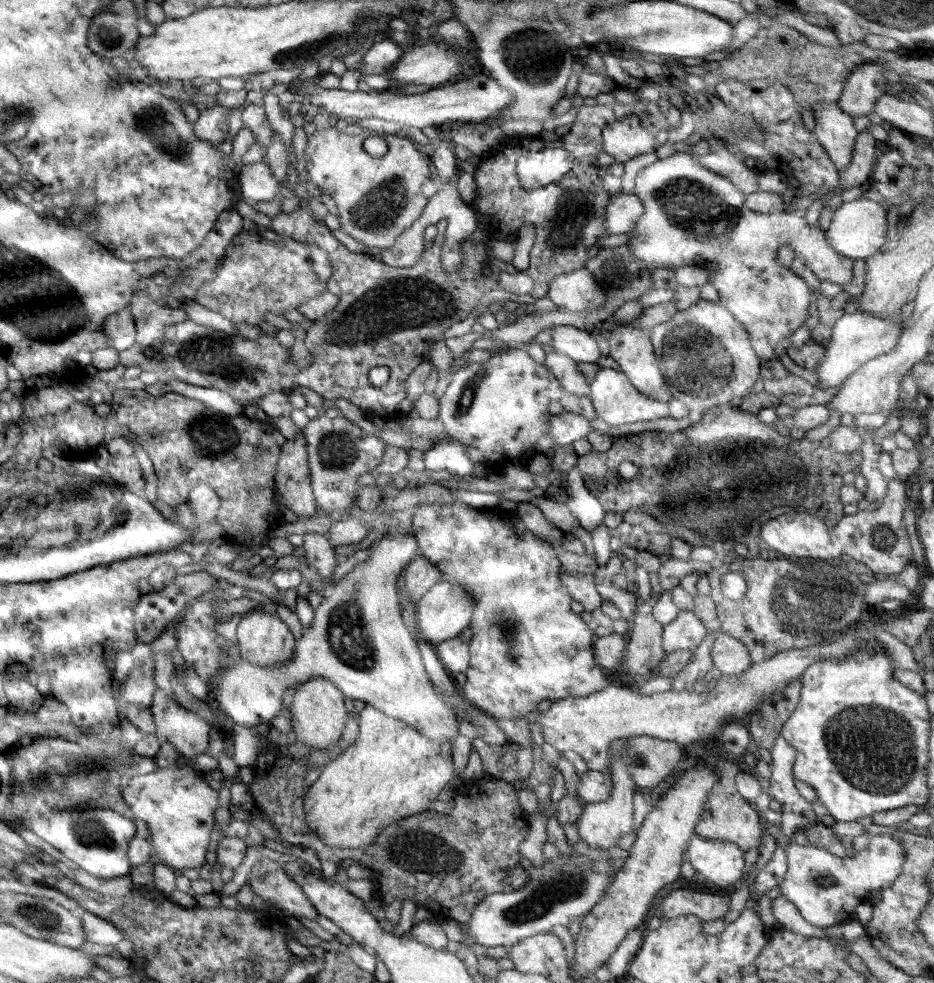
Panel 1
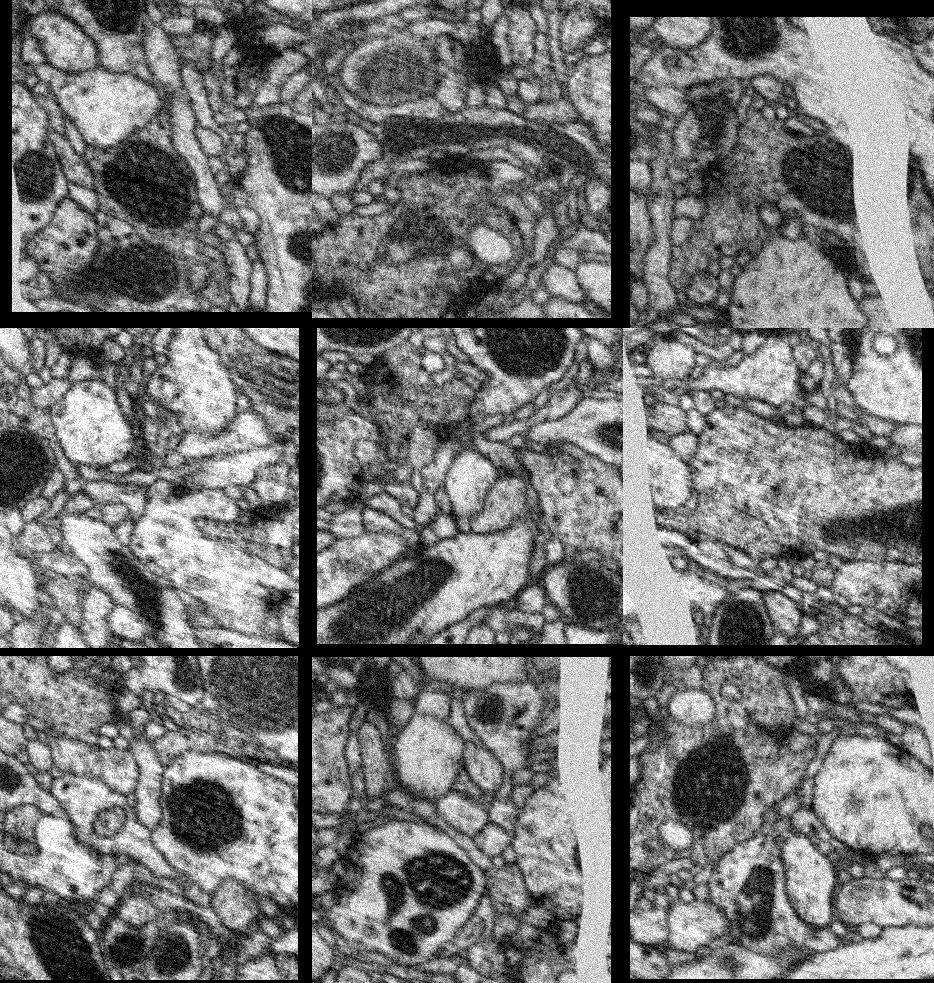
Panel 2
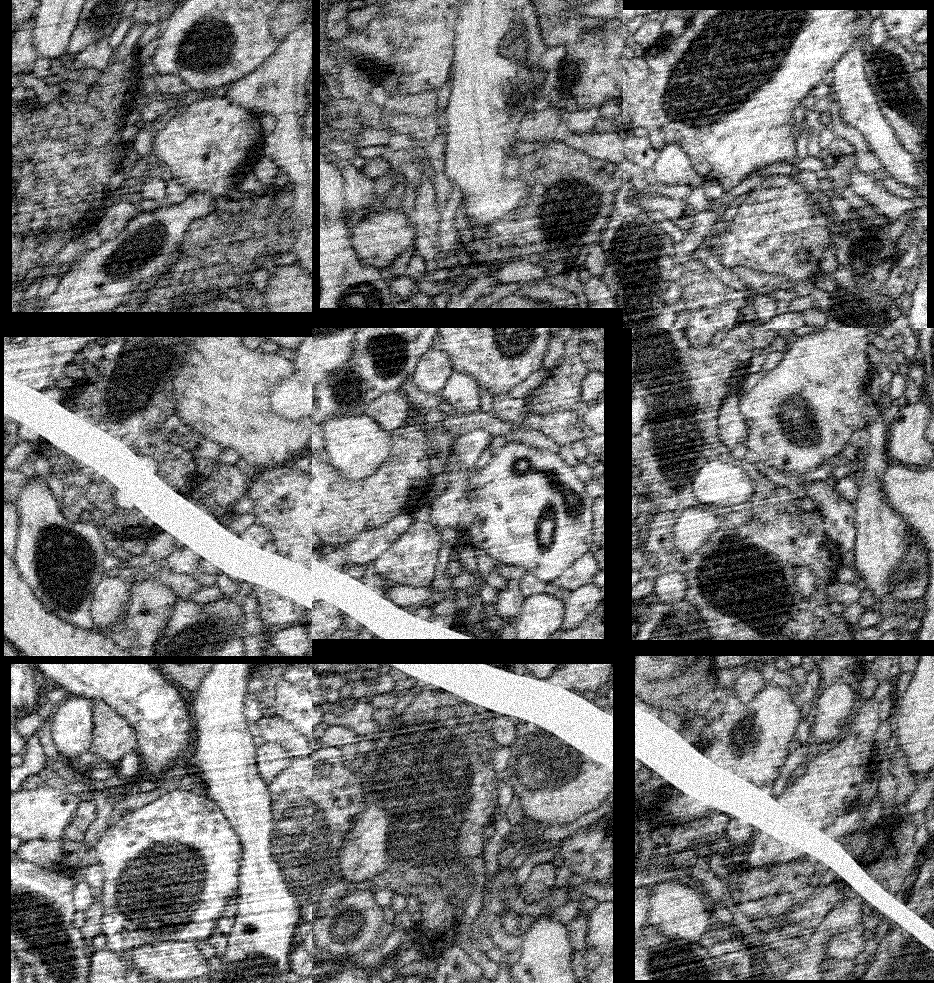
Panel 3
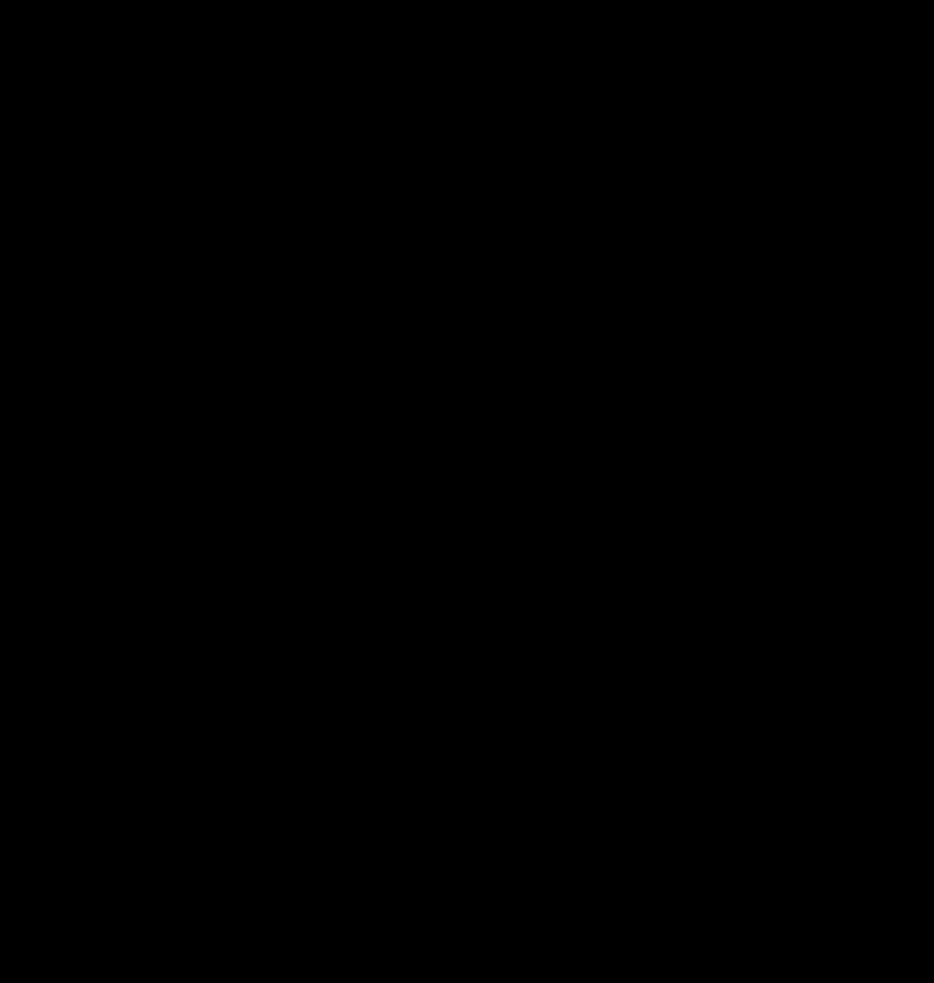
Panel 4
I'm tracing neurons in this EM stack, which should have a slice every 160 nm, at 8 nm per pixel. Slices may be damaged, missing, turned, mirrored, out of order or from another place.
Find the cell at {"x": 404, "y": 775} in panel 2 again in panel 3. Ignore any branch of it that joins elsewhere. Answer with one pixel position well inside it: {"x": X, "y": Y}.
{"x": 356, "y": 444}

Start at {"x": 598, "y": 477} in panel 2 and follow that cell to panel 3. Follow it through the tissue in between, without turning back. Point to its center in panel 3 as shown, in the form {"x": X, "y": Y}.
{"x": 150, "y": 603}

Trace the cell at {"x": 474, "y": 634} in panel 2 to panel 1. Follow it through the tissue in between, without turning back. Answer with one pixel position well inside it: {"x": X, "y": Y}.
{"x": 728, "y": 655}

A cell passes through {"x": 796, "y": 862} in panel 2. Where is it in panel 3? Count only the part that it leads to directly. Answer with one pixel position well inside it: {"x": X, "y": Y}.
{"x": 931, "y": 500}

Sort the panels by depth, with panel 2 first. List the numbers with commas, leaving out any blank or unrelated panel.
2, 3, 1

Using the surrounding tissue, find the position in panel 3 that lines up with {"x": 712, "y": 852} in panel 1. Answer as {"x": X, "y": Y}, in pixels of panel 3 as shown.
{"x": 79, "y": 714}

